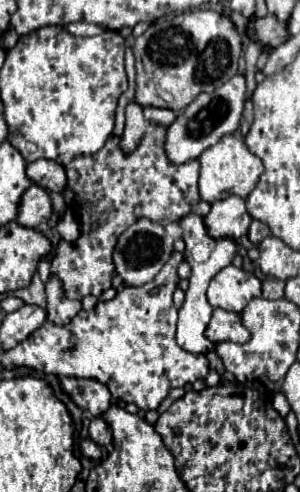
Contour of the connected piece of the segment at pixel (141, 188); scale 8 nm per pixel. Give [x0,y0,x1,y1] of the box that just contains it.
[52,125,200,299]

